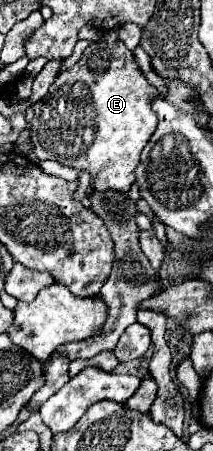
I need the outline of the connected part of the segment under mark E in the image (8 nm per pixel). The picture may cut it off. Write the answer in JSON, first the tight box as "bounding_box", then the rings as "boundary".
{"bounding_box":[30,44,158,192],"boundary":[[[90,44],[80,62],[64,70],[50,86],[50,94],[32,106],[34,118],[30,122],[30,140],[34,154],[38,160],[56,160],[76,170],[88,170],[92,176],[92,188],[96,192],[128,192],[136,180],[134,170],[140,162],[140,152],[158,124],[156,112],[150,104],[156,94],[158,90],[142,76],[132,52],[124,44]]]}

